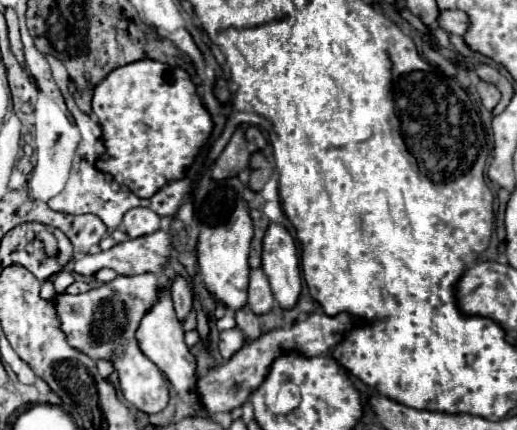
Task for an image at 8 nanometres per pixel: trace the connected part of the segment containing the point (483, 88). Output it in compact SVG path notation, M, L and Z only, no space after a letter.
M479 80L479 82L477 82L477 92L479 92L481 102L483 102L483 106L485 106L487 110L493 110L493 108L497 106L497 102L501 100L501 92L497 90L495 84L489 84L489 82Z

